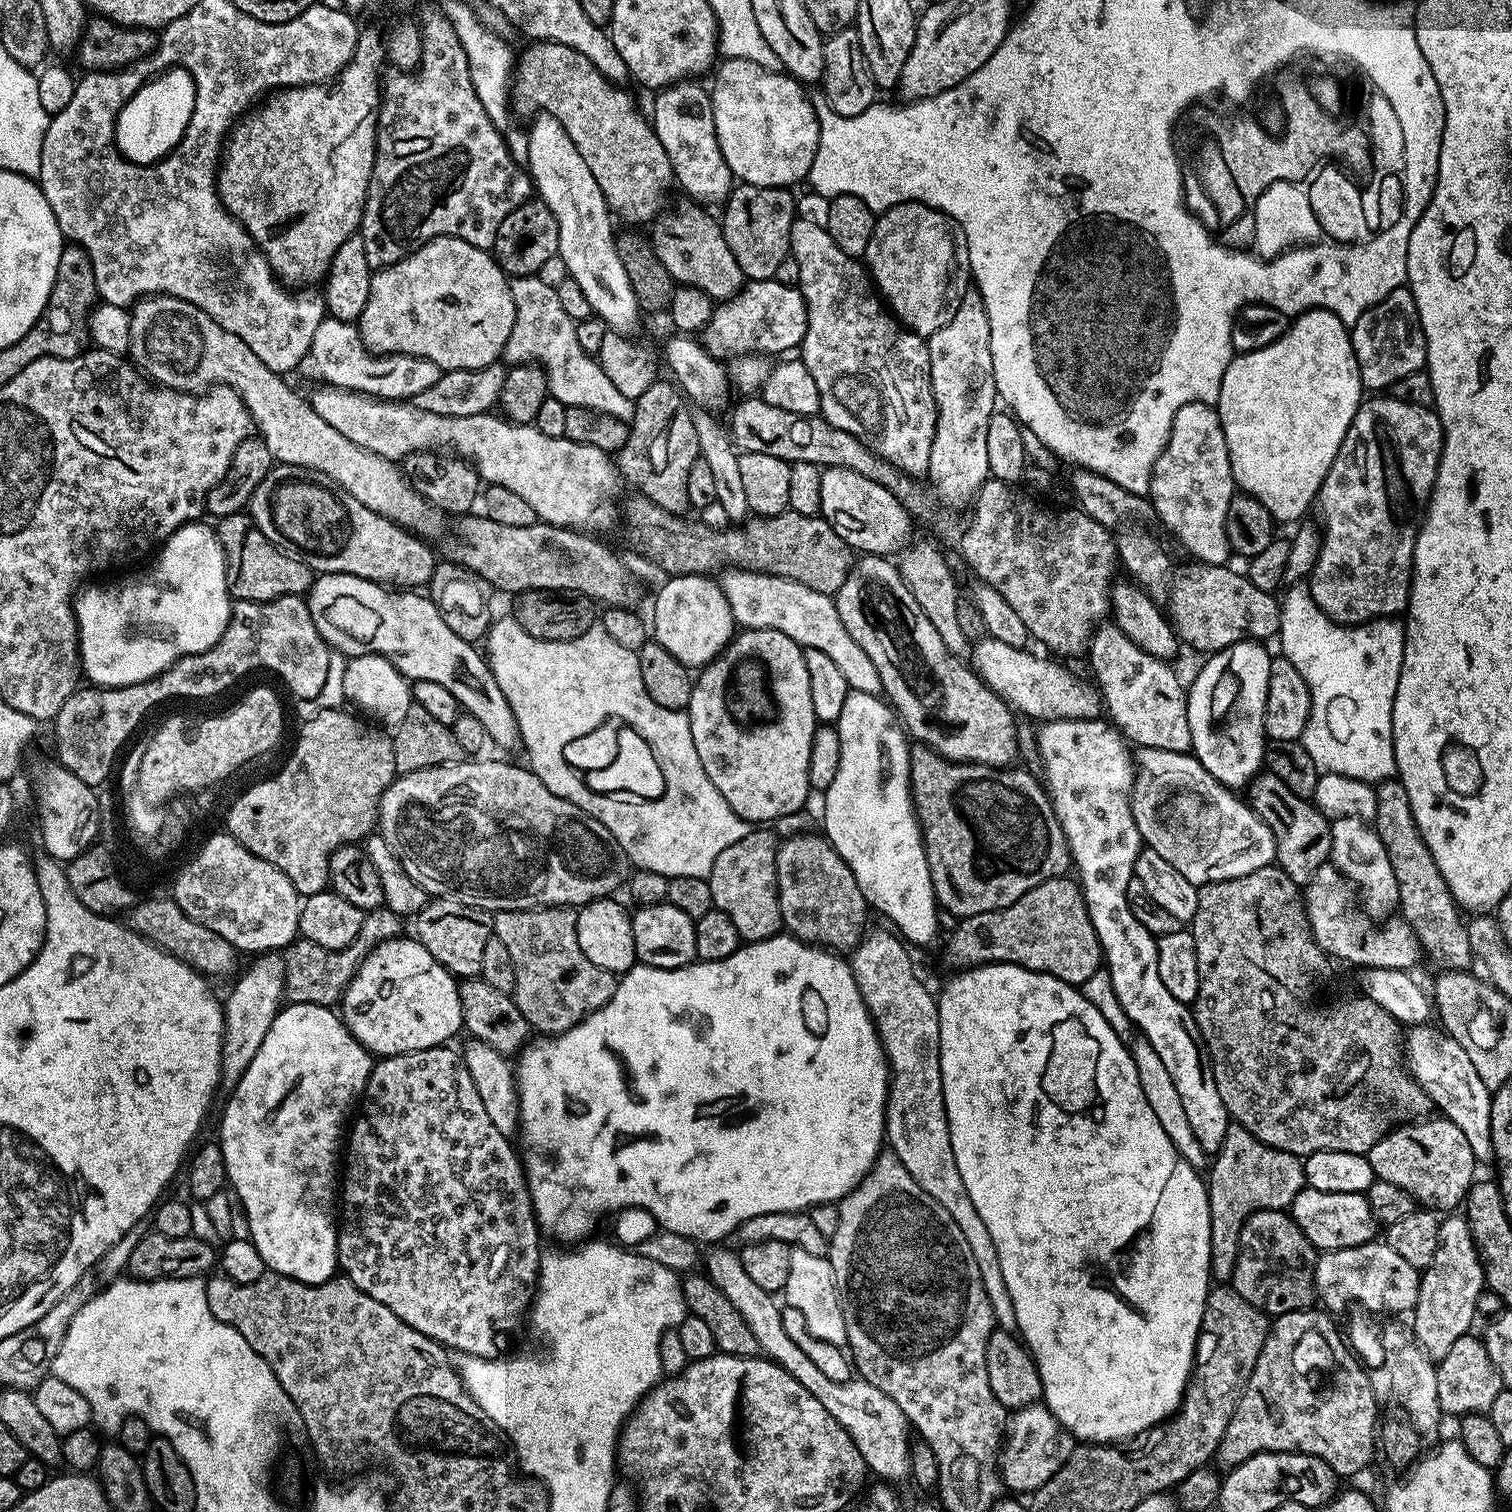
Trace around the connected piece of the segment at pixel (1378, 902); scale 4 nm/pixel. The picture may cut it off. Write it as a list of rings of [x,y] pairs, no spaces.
[[[1342,818],[1331,821],[1332,854],[1331,863],[1358,889],[1358,900],[1363,911],[1368,914],[1388,912],[1400,903],[1398,898],[1398,878],[1394,878],[1394,866],[1382,846],[1382,838],[1369,821],[1358,818]]]

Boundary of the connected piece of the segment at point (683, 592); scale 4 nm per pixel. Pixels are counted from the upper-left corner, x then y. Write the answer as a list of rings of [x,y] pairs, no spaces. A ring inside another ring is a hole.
[[[706,574],[702,576],[668,576],[665,581],[665,584],[656,592],[656,601],[652,604],[652,620],[650,616],[650,628],[654,633],[655,643],[666,646],[666,650],[670,650],[670,654],[674,654],[674,658],[678,658],[678,662],[685,664],[689,670],[699,670],[703,668],[704,665],[711,664],[712,661],[732,643],[732,637],[735,636],[738,631],[736,619],[730,610],[730,602],[726,602],[726,594],[720,589],[719,583]]]

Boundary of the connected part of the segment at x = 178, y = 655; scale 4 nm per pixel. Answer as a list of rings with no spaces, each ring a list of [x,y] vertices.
[[[204,522],[183,524],[173,536],[168,537],[163,544],[159,545],[155,556],[156,561],[141,574],[140,581],[137,584],[92,584],[89,588],[84,586],[79,589],[74,600],[76,634],[80,642],[80,666],[89,685],[97,688],[121,688],[122,686],[134,686],[138,682],[153,680],[155,676],[165,672],[171,664],[178,662],[184,656],[202,654],[206,650],[210,650],[220,641],[229,622],[232,621],[234,601],[228,595],[228,567],[222,550],[222,542],[215,527],[207,528]]]

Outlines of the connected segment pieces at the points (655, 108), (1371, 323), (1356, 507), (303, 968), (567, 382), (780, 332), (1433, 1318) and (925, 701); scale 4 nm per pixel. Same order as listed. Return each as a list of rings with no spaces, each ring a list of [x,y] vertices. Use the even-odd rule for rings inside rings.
[[[689,78],[668,88],[659,89],[655,96],[656,101],[652,104],[652,112],[650,111],[650,123],[658,134],[658,142],[662,142],[666,150],[666,158],[670,158],[675,183],[681,184],[685,194],[693,196],[697,205],[723,205],[733,190],[734,177],[718,144],[709,89]]]
[[[1407,286],[1395,288],[1386,294],[1386,298],[1382,298],[1382,302],[1368,308],[1366,314],[1351,325],[1350,335],[1360,371],[1360,383],[1365,389],[1391,389],[1398,378],[1406,378],[1406,374],[1414,374],[1425,367],[1428,358],[1426,338],[1412,289]]]
[[[1376,394],[1373,396],[1376,396],[1373,400],[1365,399],[1361,403],[1360,409],[1354,414],[1344,444],[1338,450],[1338,454],[1322,482],[1318,497],[1318,509],[1320,508],[1320,516],[1324,519],[1324,522],[1322,521],[1323,540],[1317,564],[1310,575],[1310,587],[1312,597],[1318,602],[1320,609],[1336,624],[1367,624],[1369,620],[1396,618],[1407,613],[1416,539],[1420,533],[1420,525],[1424,523],[1428,499],[1432,497],[1434,482],[1440,465],[1440,455],[1444,449],[1444,427],[1440,417],[1436,415],[1432,408],[1423,408],[1422,406],[1414,406],[1410,402],[1396,400],[1391,394]]]
[[[386,907],[375,908],[365,915],[362,930],[350,946],[342,950],[326,950],[326,946],[318,946],[318,942],[310,942],[297,938],[288,945],[284,957],[284,994],[290,1004],[317,1004],[332,1008],[341,1003],[344,991],[354,978],[360,963],[377,944],[393,940],[401,935],[402,918]]]
[[[517,276],[511,281],[516,314],[514,330],[504,347],[503,359],[509,365],[535,364],[544,370],[548,379],[548,394],[569,408],[589,408],[610,414],[628,422],[636,413],[636,401],[626,398],[606,378],[599,359],[578,343],[577,321],[566,314],[555,288],[542,282],[539,276]]]
[[[775,278],[771,280],[754,280],[748,283],[745,283],[742,291],[735,298],[726,300],[720,303],[717,303],[712,310],[712,317],[708,320],[707,324],[704,325],[702,329],[702,343],[711,356],[717,358],[733,358],[735,356],[744,356],[750,355],[752,353],[761,353],[761,354],[773,354],[772,352],[784,352],[780,354],[788,354],[791,350],[799,349],[800,343],[804,340],[804,335],[806,334],[806,326],[808,325],[808,311],[806,310],[806,302],[804,301],[804,296],[799,290],[799,287],[783,284],[778,282]]]
[[[1448,1214],[1441,1219],[1438,1250],[1434,1254],[1434,1262],[1423,1269],[1418,1302],[1410,1313],[1412,1332],[1423,1346],[1424,1353],[1434,1362],[1446,1358],[1454,1342],[1473,1331],[1472,1323],[1478,1320],[1480,1295],[1486,1290],[1484,1264],[1480,1261],[1472,1231],[1467,1219],[1456,1215],[1460,1214]]]
[[[861,555],[853,563],[852,573],[836,591],[834,599],[842,626],[850,630],[850,638],[854,638],[854,642],[866,650],[870,662],[874,662],[874,670],[878,670],[878,678],[884,687],[883,695],[913,741],[960,764],[985,764],[991,768],[1003,768],[1015,761],[1012,759],[1017,759],[1018,721],[1012,717],[1014,712],[1008,701],[992,691],[963,659],[946,650],[941,635],[934,630],[933,623],[918,606],[899,567],[891,559]]]

